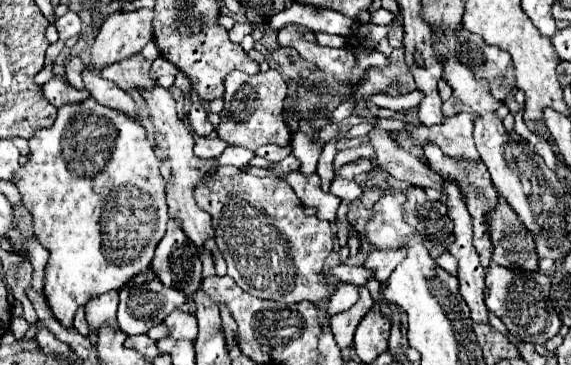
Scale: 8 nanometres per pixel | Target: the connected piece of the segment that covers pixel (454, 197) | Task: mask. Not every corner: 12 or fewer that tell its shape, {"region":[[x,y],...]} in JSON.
{"region":[[444,179],[456,241],[460,295],[474,323],[488,323],[484,267],[472,245],[472,217],[460,189]]}

